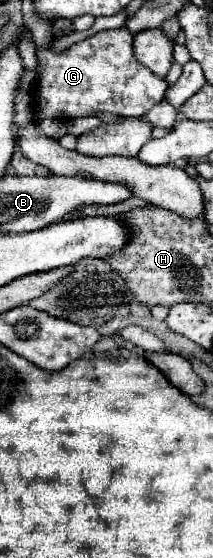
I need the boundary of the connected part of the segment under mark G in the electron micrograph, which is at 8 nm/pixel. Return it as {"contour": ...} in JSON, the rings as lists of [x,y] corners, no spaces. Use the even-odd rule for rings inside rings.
{"contour":[[[122,26],[118,30],[102,30],[74,46],[70,46],[62,54],[52,54],[48,48],[38,50],[38,64],[42,68],[40,86],[34,94],[34,118],[56,118],[56,114],[62,112],[62,118],[78,118],[88,116],[92,112],[112,112],[116,116],[144,116],[160,98],[164,96],[168,84],[166,80],[154,76],[146,66],[142,66],[132,52],[132,40],[134,36]]]}

